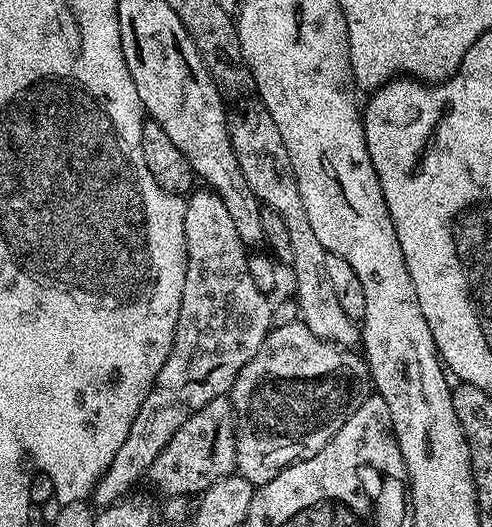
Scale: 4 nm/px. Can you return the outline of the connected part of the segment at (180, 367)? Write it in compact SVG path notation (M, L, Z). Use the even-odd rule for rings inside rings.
M200 187L187 198L184 230L186 231L188 266L172 350L162 371L158 373L155 385L146 395L142 407L133 416L130 423L130 435L126 435L126 443L116 447L116 454L110 467L103 473L100 482L92 491L90 501L96 507L113 505L127 494L124 492L131 485L138 484L140 480L143 482L154 459L162 455L166 443L170 443L174 433L192 415L202 411L202 407L206 407L210 399L218 399L231 394L232 384L238 379L242 367L246 367L246 363L250 363L250 359L258 355L266 335L274 327L272 305L268 302L269 294L263 293L258 283L254 283L248 266L249 250L242 243L242 239L238 239L234 219L230 219L230 214L217 193L213 193L207 187Z

